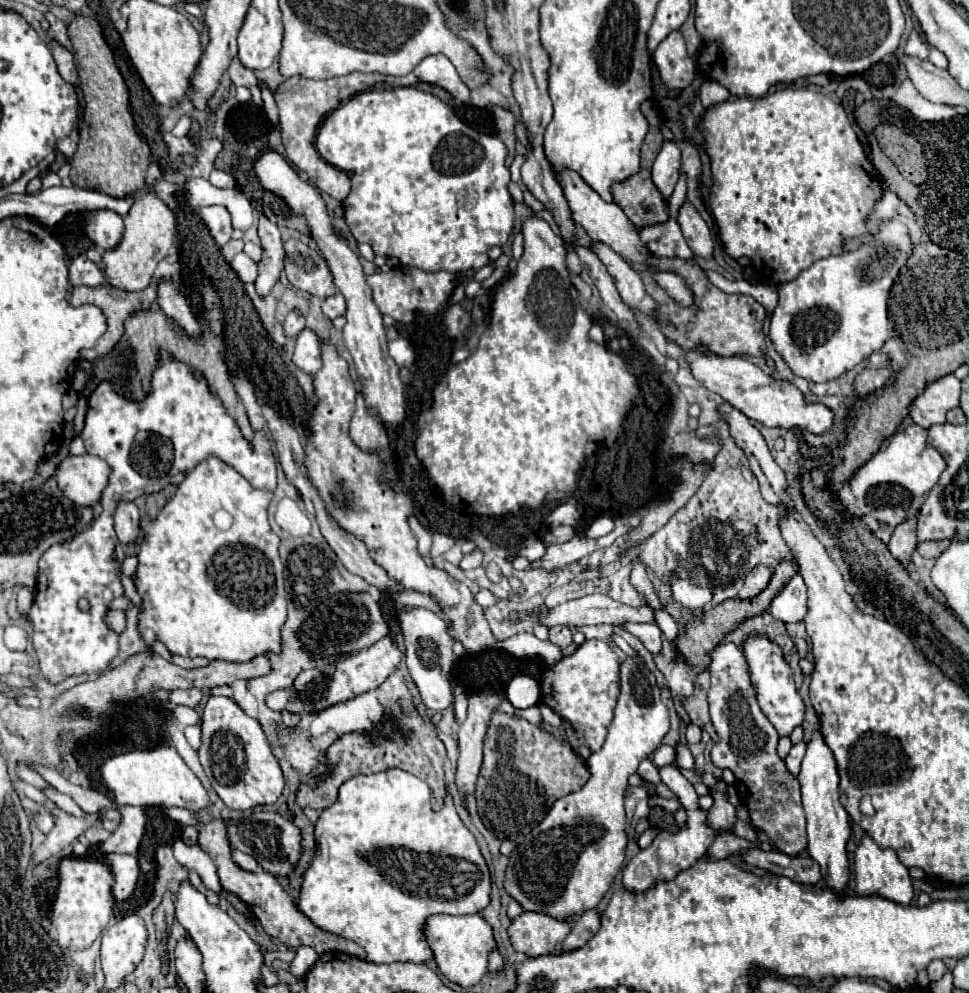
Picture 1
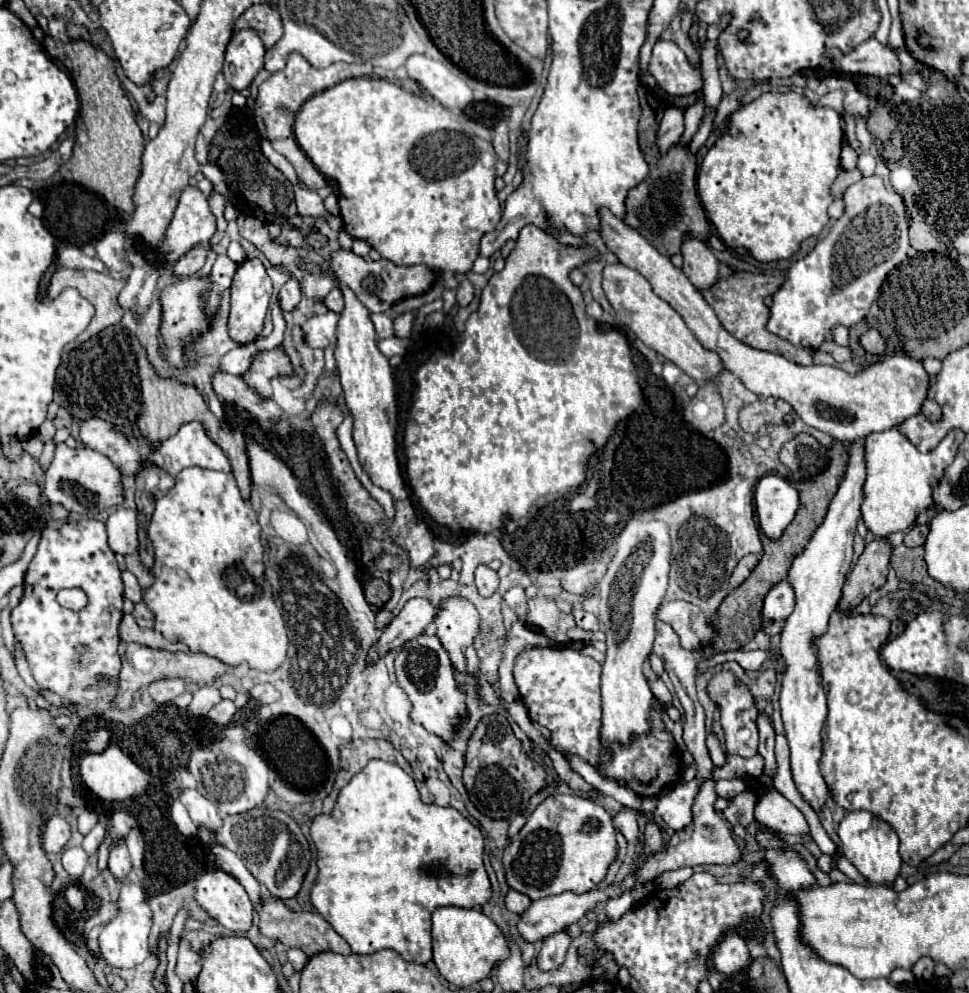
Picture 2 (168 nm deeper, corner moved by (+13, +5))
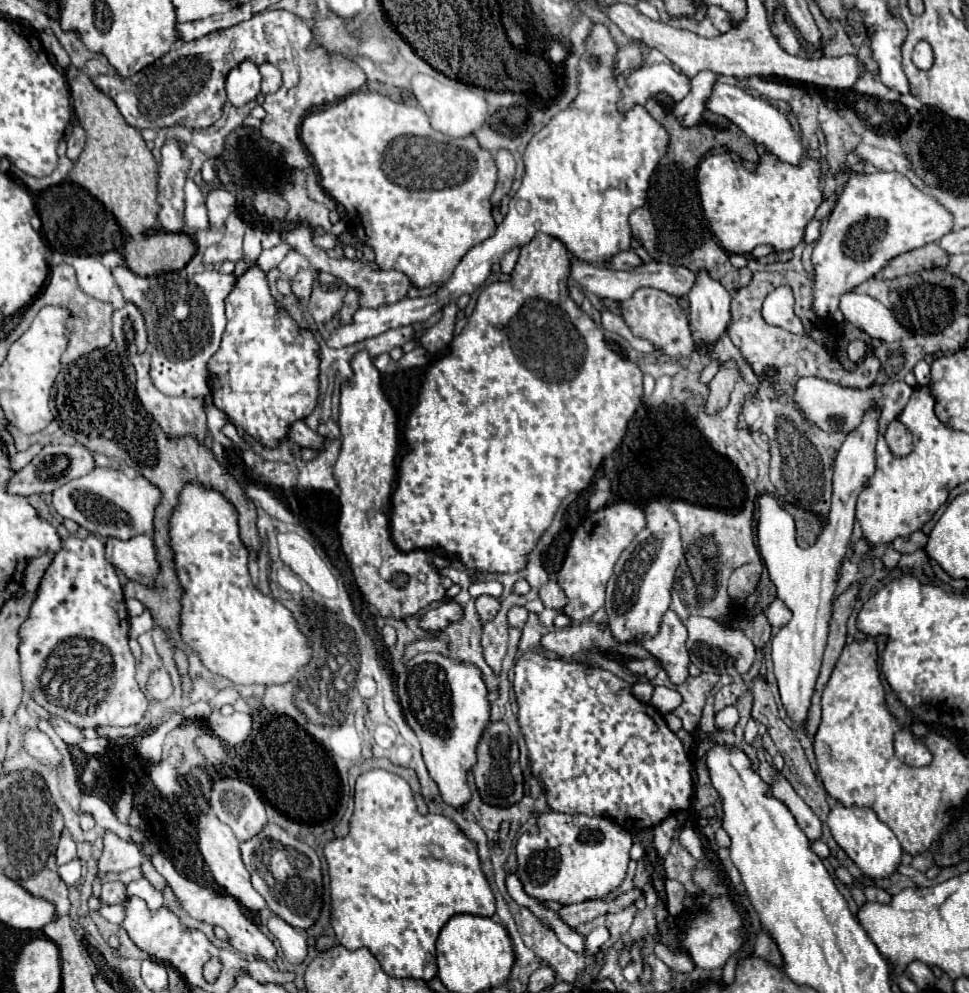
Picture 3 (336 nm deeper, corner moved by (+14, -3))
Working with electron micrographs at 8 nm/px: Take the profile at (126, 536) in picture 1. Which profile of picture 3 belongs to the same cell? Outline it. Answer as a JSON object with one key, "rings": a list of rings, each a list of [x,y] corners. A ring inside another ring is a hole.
{"rings":[[[136,536],[132,540],[106,540],[106,558],[114,568],[120,568],[128,580],[154,588],[160,564],[156,560],[156,548],[152,538]]]}

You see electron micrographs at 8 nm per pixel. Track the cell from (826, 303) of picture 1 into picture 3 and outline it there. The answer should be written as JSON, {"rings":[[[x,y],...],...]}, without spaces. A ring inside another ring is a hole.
{"rings":[[[874,172],[874,174],[852,174],[838,204],[834,206],[826,228],[822,230],[814,254],[812,254],[812,264],[816,270],[814,276],[814,310],[822,318],[842,322],[842,314],[838,310],[838,300],[842,294],[850,292],[858,284],[870,280],[882,266],[904,252],[910,252],[914,248],[920,248],[930,242],[938,242],[944,234],[952,230],[952,214],[948,208],[944,208],[936,198],[920,192],[906,176],[898,172]]]}

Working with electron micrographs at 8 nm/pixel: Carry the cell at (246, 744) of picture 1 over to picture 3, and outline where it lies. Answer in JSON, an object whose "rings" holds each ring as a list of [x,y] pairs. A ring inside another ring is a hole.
{"rings":[[[218,778],[210,790],[210,808],[232,828],[240,842],[258,834],[266,818],[266,804],[254,786],[238,778]]]}

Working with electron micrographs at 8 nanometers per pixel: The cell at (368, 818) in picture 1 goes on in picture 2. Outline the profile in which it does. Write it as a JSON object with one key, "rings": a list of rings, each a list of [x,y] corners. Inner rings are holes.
{"rings":[[[371,760],[359,774],[355,774],[347,786],[339,790],[337,802],[331,814],[317,814],[311,822],[311,838],[317,848],[317,878],[309,892],[309,900],[317,914],[325,918],[331,928],[351,946],[355,954],[375,954],[379,950],[395,950],[409,962],[427,964],[431,960],[431,912],[439,906],[459,906],[459,908],[481,908],[491,898],[491,884],[487,872],[483,868],[483,836],[479,828],[475,828],[465,816],[461,816],[455,808],[441,808],[437,804],[425,804],[419,798],[419,790],[415,780],[403,772],[397,764],[389,764],[383,760]]]}

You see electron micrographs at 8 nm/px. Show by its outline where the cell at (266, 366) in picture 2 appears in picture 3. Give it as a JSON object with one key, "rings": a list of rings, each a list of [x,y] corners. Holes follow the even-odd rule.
{"rings":[[[252,266],[236,278],[236,284],[226,298],[226,318],[228,324],[220,350],[208,362],[208,384],[214,406],[222,410],[236,428],[242,428],[264,448],[276,448],[288,438],[290,426],[296,420],[304,420],[316,408],[320,388],[320,344],[310,330],[302,330],[284,308],[276,306],[266,274],[258,266]]]}

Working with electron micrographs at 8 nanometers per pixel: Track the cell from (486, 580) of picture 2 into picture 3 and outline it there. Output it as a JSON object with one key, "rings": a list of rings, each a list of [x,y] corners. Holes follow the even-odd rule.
{"rings":[[[492,596],[476,598],[476,612],[482,622],[488,622],[490,618],[494,618],[494,614],[498,614],[498,610],[500,610],[498,598],[492,598]]]}

